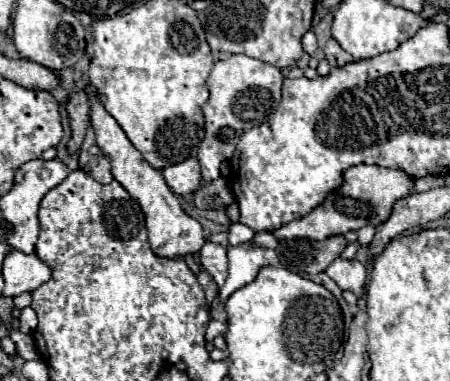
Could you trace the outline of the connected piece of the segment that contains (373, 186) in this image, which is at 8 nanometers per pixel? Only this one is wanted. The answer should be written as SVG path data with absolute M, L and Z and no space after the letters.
M356 165L344 173L344 185L330 193L322 205L318 205L304 219L282 225L274 231L278 239L316 239L324 241L324 237L344 235L348 231L358 231L366 225L378 227L382 225L398 199L408 197L414 191L414 179L408 177L402 169L386 169L378 165Z

